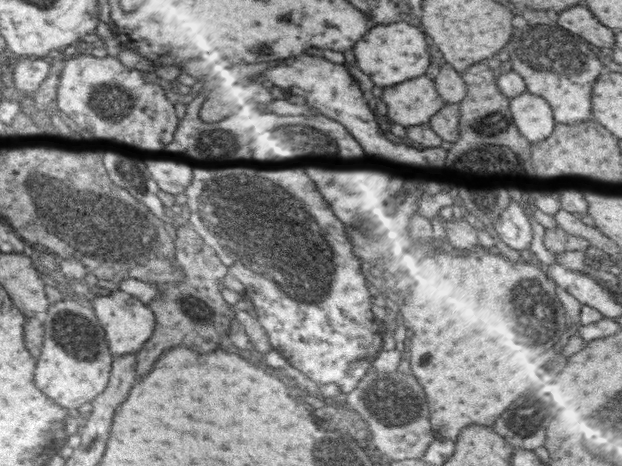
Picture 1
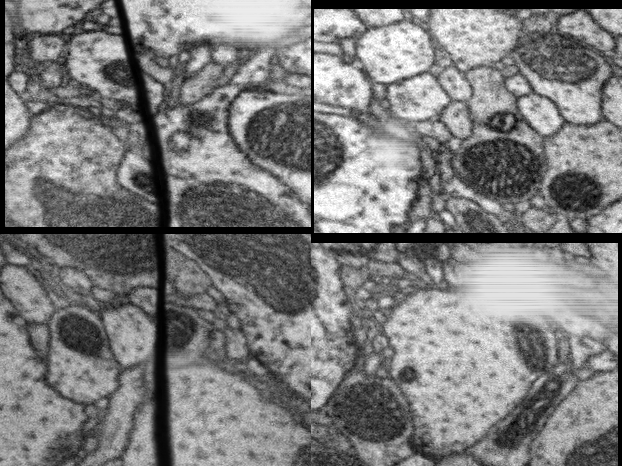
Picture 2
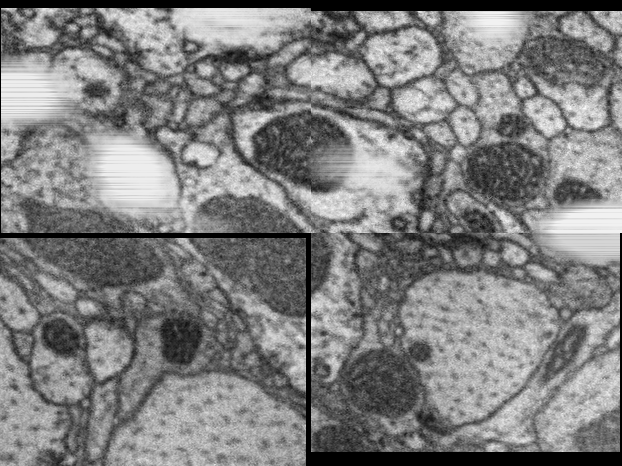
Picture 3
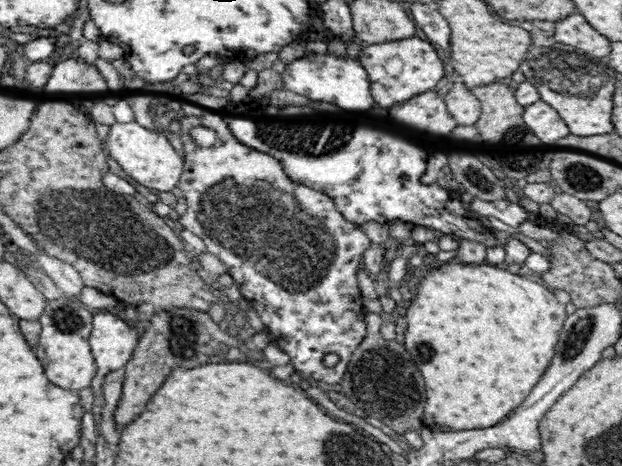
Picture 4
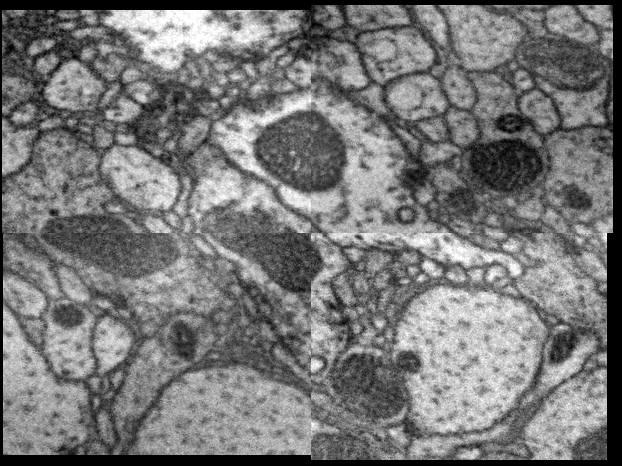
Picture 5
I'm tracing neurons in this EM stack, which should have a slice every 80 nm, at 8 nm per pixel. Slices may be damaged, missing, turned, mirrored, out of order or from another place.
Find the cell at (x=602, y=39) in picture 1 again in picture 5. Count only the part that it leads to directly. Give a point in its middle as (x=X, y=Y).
(x=561, y=20)

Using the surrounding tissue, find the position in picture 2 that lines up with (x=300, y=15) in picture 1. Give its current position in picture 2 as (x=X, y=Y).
(x=303, y=0)

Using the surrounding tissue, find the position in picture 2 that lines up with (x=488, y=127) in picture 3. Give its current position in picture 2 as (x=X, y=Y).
(x=485, y=125)

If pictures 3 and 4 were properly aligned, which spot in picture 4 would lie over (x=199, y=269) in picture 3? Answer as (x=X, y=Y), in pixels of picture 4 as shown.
(x=205, y=254)

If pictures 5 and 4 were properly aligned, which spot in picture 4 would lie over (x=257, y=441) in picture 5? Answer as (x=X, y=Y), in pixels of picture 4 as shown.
(x=255, y=444)

